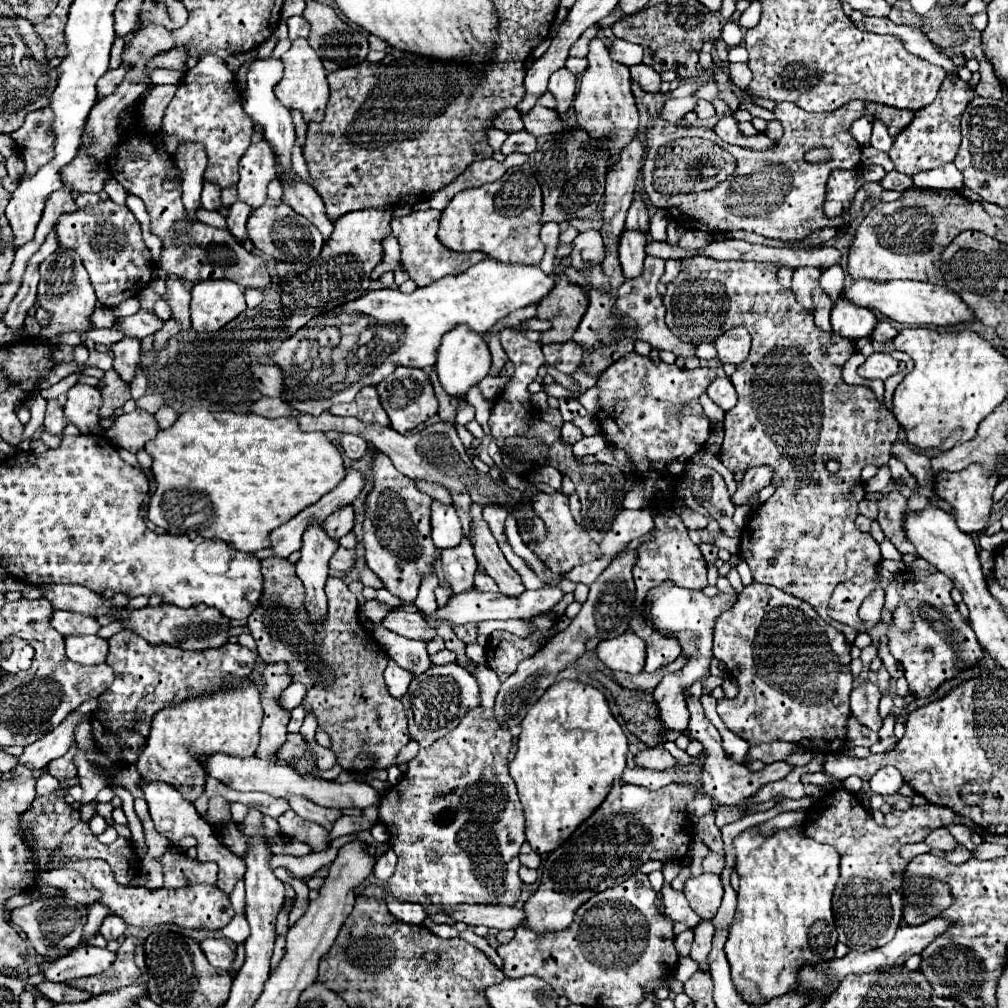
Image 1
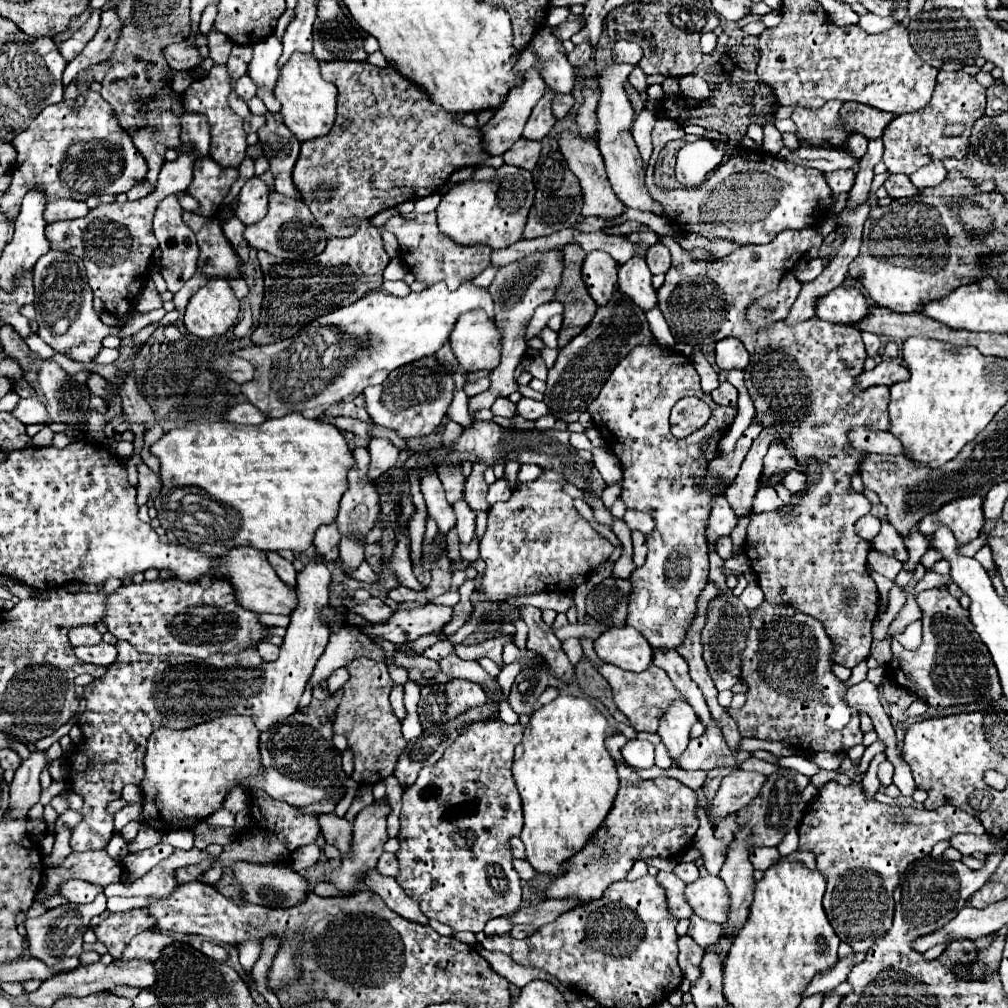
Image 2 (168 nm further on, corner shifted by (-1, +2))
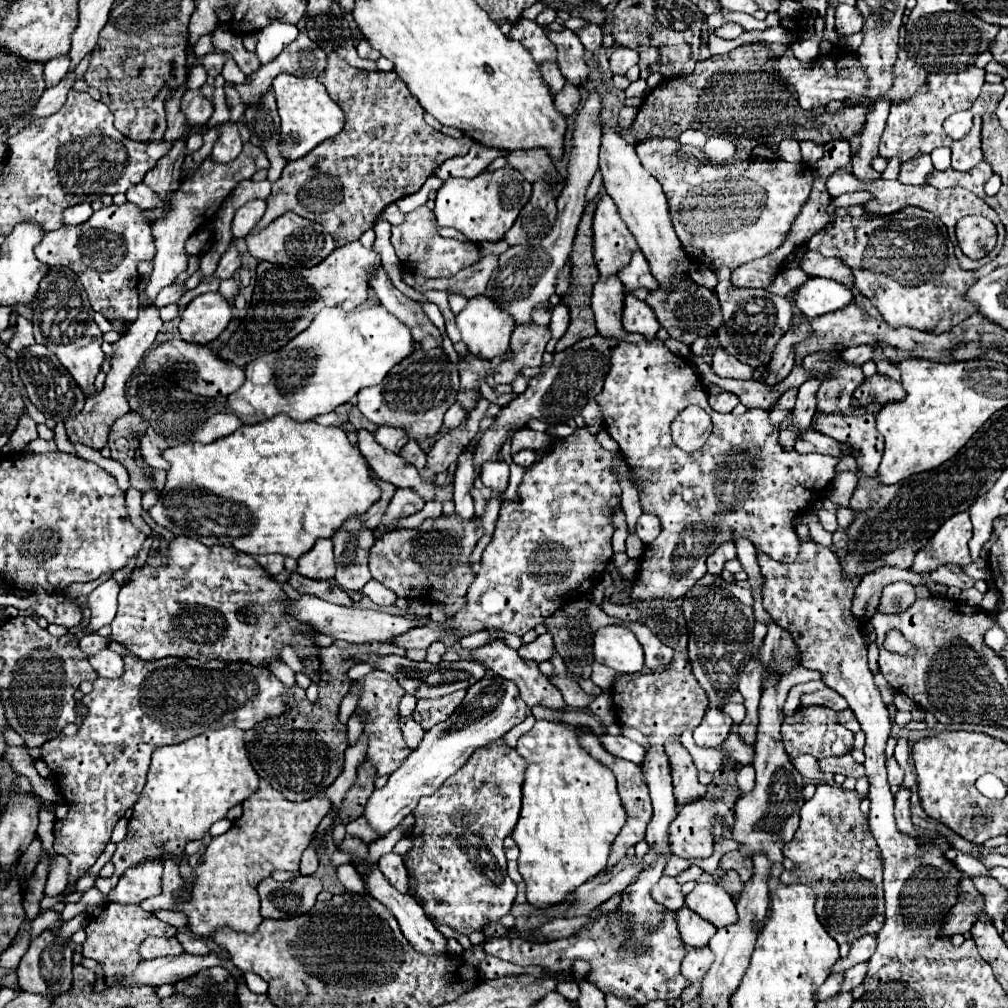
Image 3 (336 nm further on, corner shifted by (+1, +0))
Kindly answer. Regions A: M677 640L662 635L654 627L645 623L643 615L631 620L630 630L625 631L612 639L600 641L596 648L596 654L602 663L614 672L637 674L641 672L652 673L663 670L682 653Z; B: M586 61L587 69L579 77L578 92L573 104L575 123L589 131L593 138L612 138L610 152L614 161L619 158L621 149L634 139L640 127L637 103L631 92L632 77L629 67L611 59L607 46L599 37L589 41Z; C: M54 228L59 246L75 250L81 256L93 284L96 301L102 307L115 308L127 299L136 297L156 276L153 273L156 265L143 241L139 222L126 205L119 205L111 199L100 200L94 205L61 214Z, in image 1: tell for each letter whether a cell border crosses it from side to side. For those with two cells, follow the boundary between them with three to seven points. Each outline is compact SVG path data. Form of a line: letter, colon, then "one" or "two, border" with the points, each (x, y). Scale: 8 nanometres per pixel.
A: two, border (630, 630), (645, 643), (643, 671)
B: one
C: one

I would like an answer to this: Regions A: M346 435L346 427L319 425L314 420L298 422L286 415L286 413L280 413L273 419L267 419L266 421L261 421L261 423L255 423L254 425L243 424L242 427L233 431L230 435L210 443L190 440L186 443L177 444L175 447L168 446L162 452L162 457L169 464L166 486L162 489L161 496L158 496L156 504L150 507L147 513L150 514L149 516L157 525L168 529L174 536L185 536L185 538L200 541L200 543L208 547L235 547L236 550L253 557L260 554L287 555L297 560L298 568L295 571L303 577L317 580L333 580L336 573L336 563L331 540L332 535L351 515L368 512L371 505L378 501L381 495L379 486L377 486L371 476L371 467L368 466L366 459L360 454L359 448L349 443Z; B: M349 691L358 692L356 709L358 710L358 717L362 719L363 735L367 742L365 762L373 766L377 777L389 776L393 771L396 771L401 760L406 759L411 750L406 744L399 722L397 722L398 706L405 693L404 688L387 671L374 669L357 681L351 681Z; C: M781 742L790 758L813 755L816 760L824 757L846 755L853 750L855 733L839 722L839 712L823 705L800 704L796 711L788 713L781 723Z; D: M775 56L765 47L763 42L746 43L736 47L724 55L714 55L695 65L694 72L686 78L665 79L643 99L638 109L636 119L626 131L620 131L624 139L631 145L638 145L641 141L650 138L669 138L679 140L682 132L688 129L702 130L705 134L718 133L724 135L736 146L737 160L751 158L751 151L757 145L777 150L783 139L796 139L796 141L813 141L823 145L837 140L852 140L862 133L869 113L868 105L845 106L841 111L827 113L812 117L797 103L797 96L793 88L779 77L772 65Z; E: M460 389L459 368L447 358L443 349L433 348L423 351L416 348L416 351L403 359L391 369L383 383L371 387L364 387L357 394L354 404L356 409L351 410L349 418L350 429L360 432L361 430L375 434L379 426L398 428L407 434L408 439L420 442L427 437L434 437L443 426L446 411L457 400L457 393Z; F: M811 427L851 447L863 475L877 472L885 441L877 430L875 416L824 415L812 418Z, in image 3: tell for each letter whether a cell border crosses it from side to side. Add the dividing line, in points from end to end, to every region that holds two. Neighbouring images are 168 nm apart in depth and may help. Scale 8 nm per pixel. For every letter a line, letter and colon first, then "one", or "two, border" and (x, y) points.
A: two, border (330, 538), (319, 537), (304, 554), (296, 559)
B: one
C: one
D: one
E: two, border (356, 409), (367, 418), (378, 426)
F: one

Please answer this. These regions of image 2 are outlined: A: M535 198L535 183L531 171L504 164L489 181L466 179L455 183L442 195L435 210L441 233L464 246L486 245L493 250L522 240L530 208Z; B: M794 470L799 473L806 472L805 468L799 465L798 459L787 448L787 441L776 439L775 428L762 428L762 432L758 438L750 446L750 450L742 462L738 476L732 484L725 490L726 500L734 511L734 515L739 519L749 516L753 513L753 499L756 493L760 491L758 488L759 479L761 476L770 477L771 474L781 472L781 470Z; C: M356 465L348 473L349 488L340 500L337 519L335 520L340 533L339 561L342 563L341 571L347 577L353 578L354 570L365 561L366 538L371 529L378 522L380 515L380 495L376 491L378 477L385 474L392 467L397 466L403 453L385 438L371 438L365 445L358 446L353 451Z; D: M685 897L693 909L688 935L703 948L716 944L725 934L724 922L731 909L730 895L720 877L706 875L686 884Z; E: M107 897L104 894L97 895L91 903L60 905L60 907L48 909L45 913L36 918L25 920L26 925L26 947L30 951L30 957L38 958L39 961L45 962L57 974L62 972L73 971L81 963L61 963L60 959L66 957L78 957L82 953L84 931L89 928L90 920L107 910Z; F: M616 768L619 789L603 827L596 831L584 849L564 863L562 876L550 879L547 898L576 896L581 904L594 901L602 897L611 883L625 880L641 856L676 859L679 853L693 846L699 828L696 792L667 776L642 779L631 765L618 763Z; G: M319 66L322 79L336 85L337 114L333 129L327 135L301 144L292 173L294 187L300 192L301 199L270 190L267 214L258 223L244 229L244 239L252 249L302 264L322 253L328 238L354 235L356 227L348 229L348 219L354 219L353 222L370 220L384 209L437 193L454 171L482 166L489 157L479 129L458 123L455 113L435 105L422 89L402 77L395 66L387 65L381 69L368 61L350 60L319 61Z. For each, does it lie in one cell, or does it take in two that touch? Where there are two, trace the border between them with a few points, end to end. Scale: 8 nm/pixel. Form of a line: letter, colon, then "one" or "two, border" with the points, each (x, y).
A: one
B: two, border (776, 439), (767, 448), (763, 456), (762, 472), (764, 474)
C: two, border (365, 444), (370, 458), (366, 475), (375, 484)
D: two, border (693, 914), (697, 914), (705, 920), (723, 924)
E: one
F: one
G: two, border (300, 200), (314, 218), (328, 237)

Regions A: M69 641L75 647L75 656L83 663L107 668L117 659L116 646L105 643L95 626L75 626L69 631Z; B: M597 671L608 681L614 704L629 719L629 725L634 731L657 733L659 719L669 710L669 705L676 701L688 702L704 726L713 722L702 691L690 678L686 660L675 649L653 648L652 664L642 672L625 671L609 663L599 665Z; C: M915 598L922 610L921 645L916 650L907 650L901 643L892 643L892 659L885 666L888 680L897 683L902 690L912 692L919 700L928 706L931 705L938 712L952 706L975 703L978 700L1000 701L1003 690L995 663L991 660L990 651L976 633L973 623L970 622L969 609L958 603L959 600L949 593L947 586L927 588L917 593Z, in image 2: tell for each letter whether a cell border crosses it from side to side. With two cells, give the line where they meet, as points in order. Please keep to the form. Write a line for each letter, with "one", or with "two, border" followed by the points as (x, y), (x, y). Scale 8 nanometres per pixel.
A: two, border (102, 641), (88, 644), (75, 647)
B: two, border (652, 664), (655, 664), (665, 672), (685, 701)
C: one

